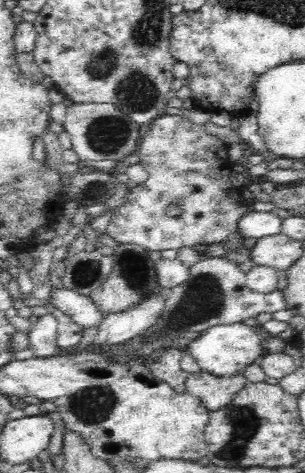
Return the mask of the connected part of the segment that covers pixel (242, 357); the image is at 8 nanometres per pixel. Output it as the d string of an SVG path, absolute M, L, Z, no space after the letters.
M243 322L228 325L215 326L198 336L193 343L185 349L195 358L201 367L201 372L213 375L215 378L236 378L247 371L247 367L255 365L257 361L263 362L266 358L267 346L257 329L243 324Z

